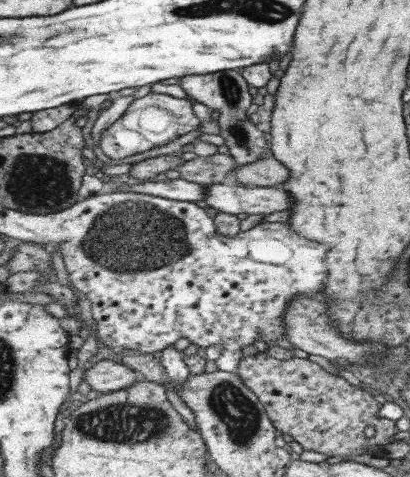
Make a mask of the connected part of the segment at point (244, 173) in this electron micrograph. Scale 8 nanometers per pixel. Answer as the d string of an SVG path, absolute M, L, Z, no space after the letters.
M274 157L261 159L257 163L249 163L240 167L240 169L238 167L238 170L233 173L243 186L271 188L287 181L287 178L289 178L288 170Z

